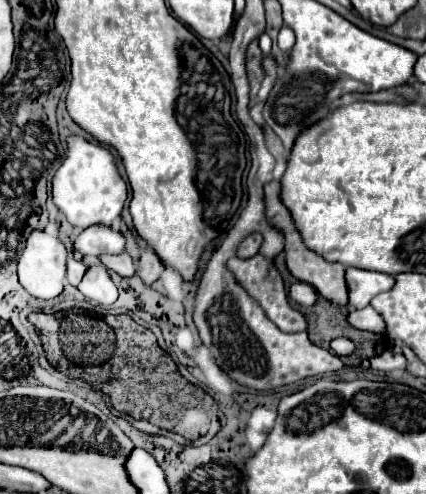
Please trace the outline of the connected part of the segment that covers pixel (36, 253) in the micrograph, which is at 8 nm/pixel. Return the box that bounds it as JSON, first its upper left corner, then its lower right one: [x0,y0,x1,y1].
[19,232,67,298]

